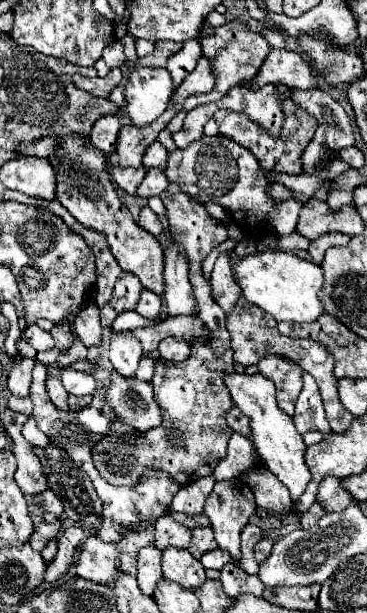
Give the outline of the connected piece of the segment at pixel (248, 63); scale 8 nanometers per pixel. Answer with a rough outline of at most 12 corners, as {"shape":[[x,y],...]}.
{"shape":[[240,21],[200,31],[216,85],[186,111],[256,77],[268,41]]}

